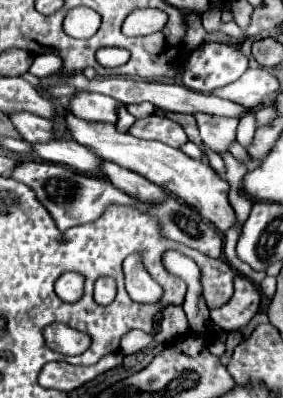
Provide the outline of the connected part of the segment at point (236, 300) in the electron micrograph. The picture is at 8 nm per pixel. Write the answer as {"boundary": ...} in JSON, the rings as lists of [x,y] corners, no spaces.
{"boundary":[[[235,279],[235,293],[219,309],[211,309],[211,321],[219,325],[223,331],[237,331],[243,329],[253,315],[259,311],[261,303],[261,291],[247,279]]]}

